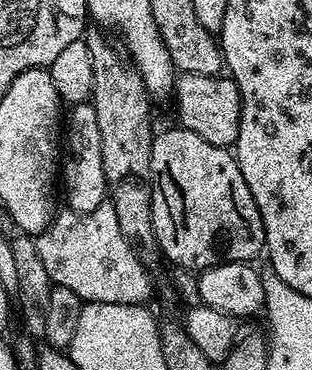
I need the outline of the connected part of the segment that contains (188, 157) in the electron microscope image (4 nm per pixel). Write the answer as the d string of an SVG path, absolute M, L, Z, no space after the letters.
M162 130L150 139L150 183L152 184L152 228L157 249L175 267L201 272L220 262L253 263L266 245L264 224L252 192L240 172L237 157L227 147L217 146L194 130Z

